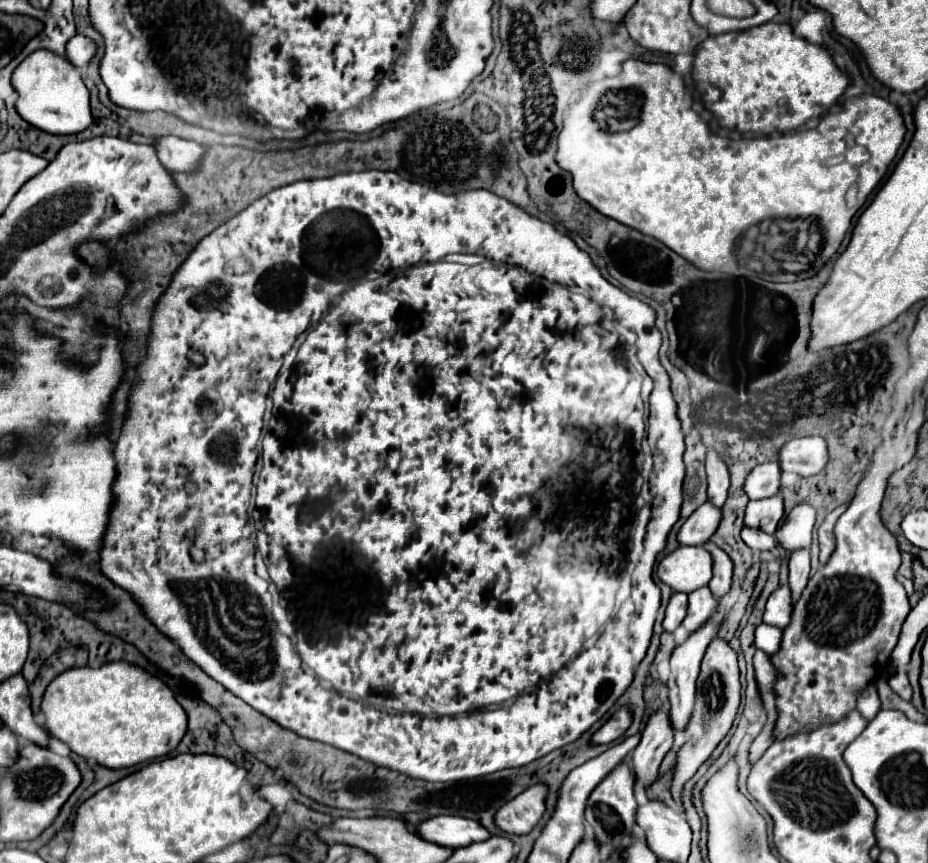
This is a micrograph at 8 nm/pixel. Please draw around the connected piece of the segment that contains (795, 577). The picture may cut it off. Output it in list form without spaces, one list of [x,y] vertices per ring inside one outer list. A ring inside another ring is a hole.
[[[796,549],[790,555],[790,587],[792,587],[792,599],[794,603],[800,599],[810,573],[810,549]]]

